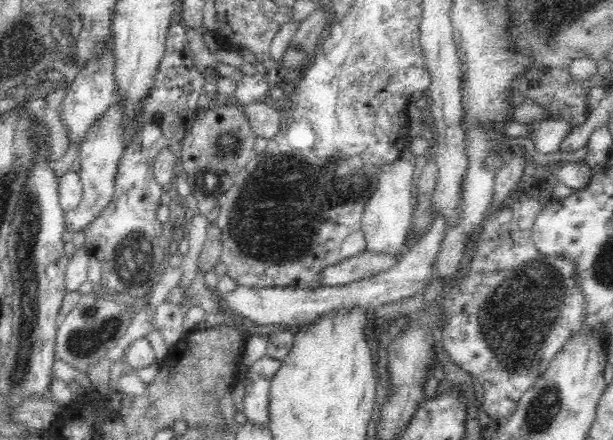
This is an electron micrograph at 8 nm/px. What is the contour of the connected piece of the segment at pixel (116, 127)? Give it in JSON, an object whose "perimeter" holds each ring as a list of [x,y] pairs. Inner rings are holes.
{"perimeter":[[[115,101],[107,107],[101,118],[93,123],[93,128],[88,130],[80,144],[80,169],[77,171],[82,182],[82,198],[79,206],[73,208],[71,212],[64,213],[64,224],[66,231],[85,230],[103,208],[105,208],[114,193],[115,171],[120,157],[126,149],[125,137],[123,137],[123,105],[121,101]]]}

